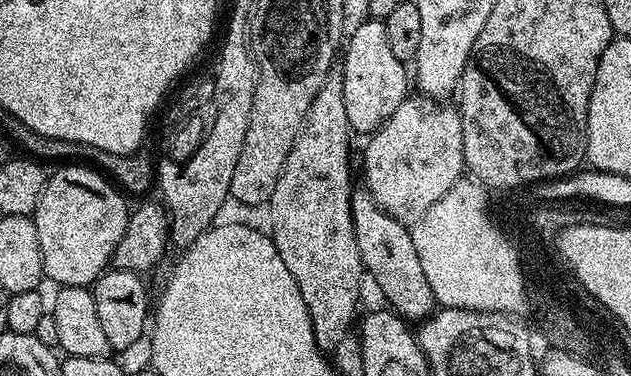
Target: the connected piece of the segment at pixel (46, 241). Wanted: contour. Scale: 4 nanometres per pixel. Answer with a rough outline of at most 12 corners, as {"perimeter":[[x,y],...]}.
{"perimeter":[[57,167],[34,212],[44,274],[88,287],[130,207],[99,170]]}

